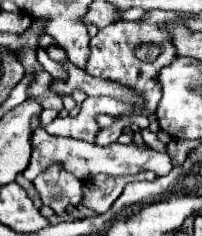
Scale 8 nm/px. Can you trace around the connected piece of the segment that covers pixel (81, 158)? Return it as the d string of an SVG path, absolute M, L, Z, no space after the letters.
M43 128L33 132L31 138L33 144L33 154L31 154L31 162L27 166L27 170L23 172L23 176L27 180L35 180L35 176L39 172L43 172L47 166L51 166L53 162L63 162L63 166L73 172L79 180L89 180L91 176L97 174L109 174L109 176L123 176L123 174L139 174L145 170L155 172L157 176L165 176L171 170L171 158L165 152L153 150L147 144L139 146L139 144L109 144L109 146L95 146L91 142L83 142L83 140L75 140L75 138L59 138L59 136L51 136L47 134Z

